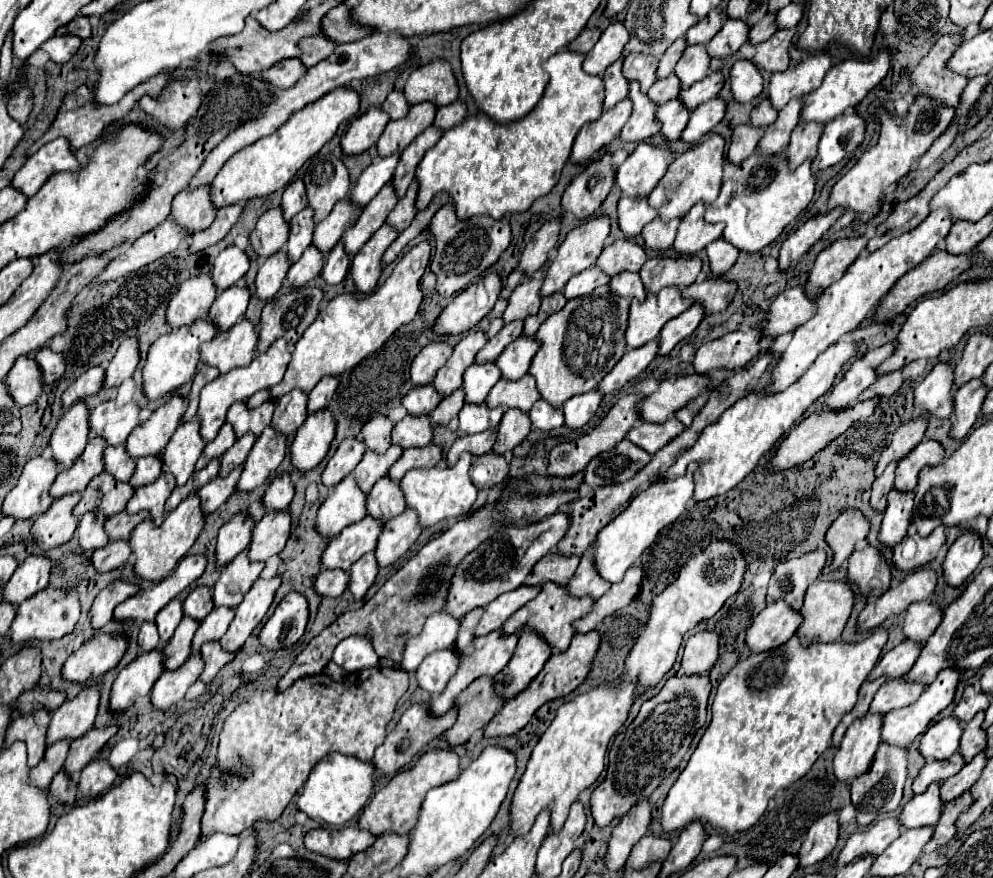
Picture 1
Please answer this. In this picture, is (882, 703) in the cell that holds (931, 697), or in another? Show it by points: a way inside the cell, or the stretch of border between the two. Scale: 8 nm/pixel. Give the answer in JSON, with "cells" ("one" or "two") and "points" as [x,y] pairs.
{"cells":"two","points":[[883,717],[894,710],[911,706],[927,687]]}

